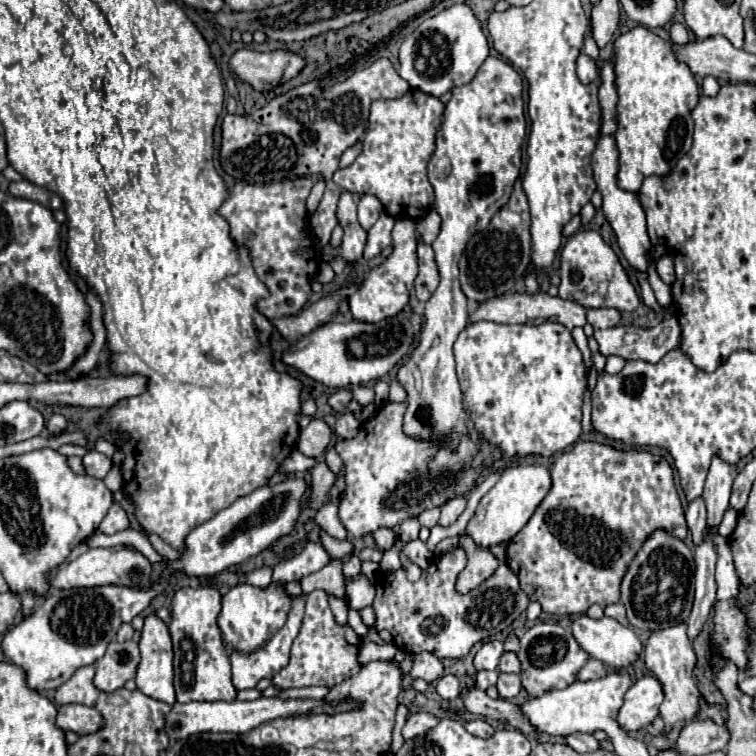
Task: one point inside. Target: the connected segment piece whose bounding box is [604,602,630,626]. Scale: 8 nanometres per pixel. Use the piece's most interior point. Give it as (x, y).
(616, 611)

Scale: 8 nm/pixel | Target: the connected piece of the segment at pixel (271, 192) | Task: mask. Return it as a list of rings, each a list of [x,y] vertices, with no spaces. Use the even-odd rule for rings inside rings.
[[[308,176],[260,185],[240,181],[230,188],[230,198],[220,208],[220,214],[230,224],[232,238],[250,248],[258,278],[270,290],[270,296],[258,302],[258,310],[270,320],[300,312],[312,294],[318,258],[312,256],[312,236],[308,230],[306,198],[310,190],[312,178]],[[250,234],[254,234],[254,238]]]

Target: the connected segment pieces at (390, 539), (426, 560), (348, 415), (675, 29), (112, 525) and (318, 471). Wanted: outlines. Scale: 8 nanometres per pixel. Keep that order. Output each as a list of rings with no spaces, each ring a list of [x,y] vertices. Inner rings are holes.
[[[380,528],[380,530],[372,532],[372,538],[374,538],[378,550],[386,550],[386,548],[390,548],[394,544],[396,532],[392,528]]]
[[[410,540],[404,548],[404,554],[414,562],[418,564],[422,570],[426,570],[432,562],[432,552],[428,552],[426,544],[422,540]]]
[[[344,412],[336,420],[336,434],[342,438],[354,438],[360,428],[360,422],[354,418],[352,412]]]
[[[674,22],[674,24],[670,26],[670,36],[672,36],[672,42],[678,44],[678,46],[688,44],[688,32],[686,32],[686,28],[684,28],[682,24],[678,24],[678,22]]]
[[[114,500],[108,514],[100,522],[100,530],[104,534],[116,534],[116,532],[122,532],[122,530],[128,530],[128,528],[130,528],[130,520],[128,520],[126,510],[120,506],[120,502]]]
[[[320,460],[314,468],[312,468],[312,508],[320,508],[326,498],[328,498],[328,490],[334,484],[336,476],[334,472],[326,466],[324,460]]]

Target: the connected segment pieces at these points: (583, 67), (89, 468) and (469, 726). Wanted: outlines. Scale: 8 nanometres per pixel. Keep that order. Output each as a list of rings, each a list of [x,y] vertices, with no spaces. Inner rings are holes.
[[[582,52],[582,54],[580,54],[580,58],[578,58],[576,72],[578,72],[578,78],[580,78],[584,84],[588,84],[588,82],[592,82],[592,80],[596,80],[596,78],[598,78],[596,62],[594,62],[590,56],[586,56],[584,52]]]
[[[90,450],[86,452],[86,456],[82,458],[82,464],[84,464],[84,470],[88,476],[92,478],[104,478],[112,466],[112,460],[96,450]]]
[[[484,718],[468,720],[468,722],[464,722],[464,728],[466,728],[470,734],[478,736],[478,738],[488,738],[488,736],[492,736],[492,734],[494,734],[492,724],[490,724],[490,722],[486,722]]]

